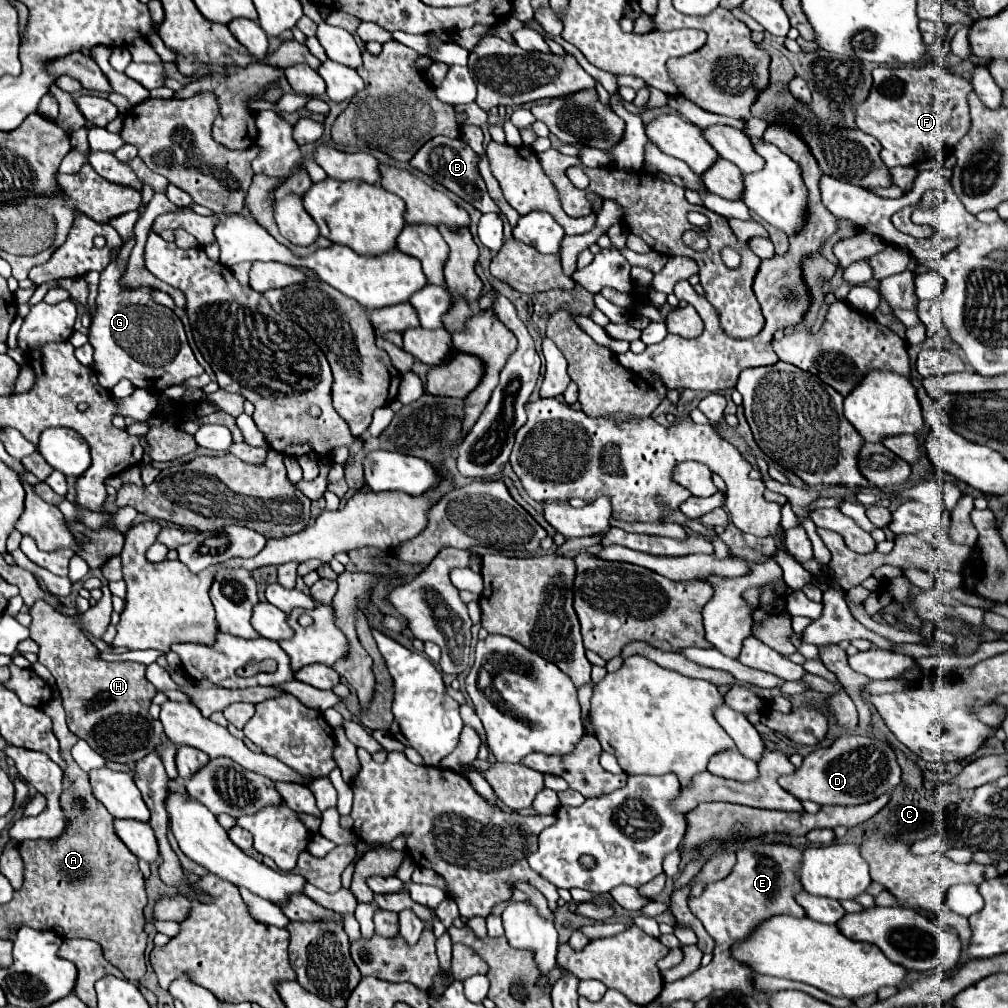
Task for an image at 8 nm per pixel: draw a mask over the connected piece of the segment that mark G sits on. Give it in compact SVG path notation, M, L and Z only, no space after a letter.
M118 248L112 252L112 262L100 274L96 312L88 332L88 342L94 348L94 372L100 386L112 390L122 378L126 378L134 388L164 392L170 386L182 384L190 376L200 376L204 368L196 362L194 352L188 346L180 318L162 304L152 302L150 288L148 292L122 288L120 279L126 268L118 264Z

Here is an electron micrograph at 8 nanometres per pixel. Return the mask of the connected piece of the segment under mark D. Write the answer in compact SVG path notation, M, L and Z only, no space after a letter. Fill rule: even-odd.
M842 734L836 738L836 742L830 748L818 748L812 754L808 754L802 760L802 766L784 778L778 778L778 784L784 790L788 790L792 796L796 796L798 800L810 800L820 806L824 806L824 804L850 806L850 804L870 802L870 800L878 798L880 794L896 788L900 784L900 776L902 776L902 770L898 766L896 752L886 742L882 742L878 738L862 736L862 734Z

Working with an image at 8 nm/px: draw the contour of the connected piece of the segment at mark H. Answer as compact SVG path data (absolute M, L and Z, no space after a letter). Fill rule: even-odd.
M38 600L30 608L30 638L40 646L38 660L52 672L56 678L56 686L60 690L60 696L64 700L66 716L68 716L68 728L82 740L86 740L98 754L106 754L106 760L112 762L122 762L122 764L134 764L142 760L146 754L156 750L156 746L162 740L162 724L160 720L150 718L148 706L150 700L156 694L156 688L146 680L144 672L146 666L138 662L104 662L96 654L96 646L86 640L86 636L80 632L80 628L74 624L72 618L56 612L46 600Z

